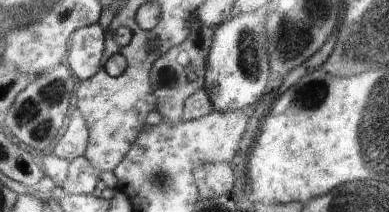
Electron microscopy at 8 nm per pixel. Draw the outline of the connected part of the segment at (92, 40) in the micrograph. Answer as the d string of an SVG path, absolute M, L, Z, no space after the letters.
M100 24L78 29L71 38L70 60L72 70L80 82L94 78L104 66L106 32Z

